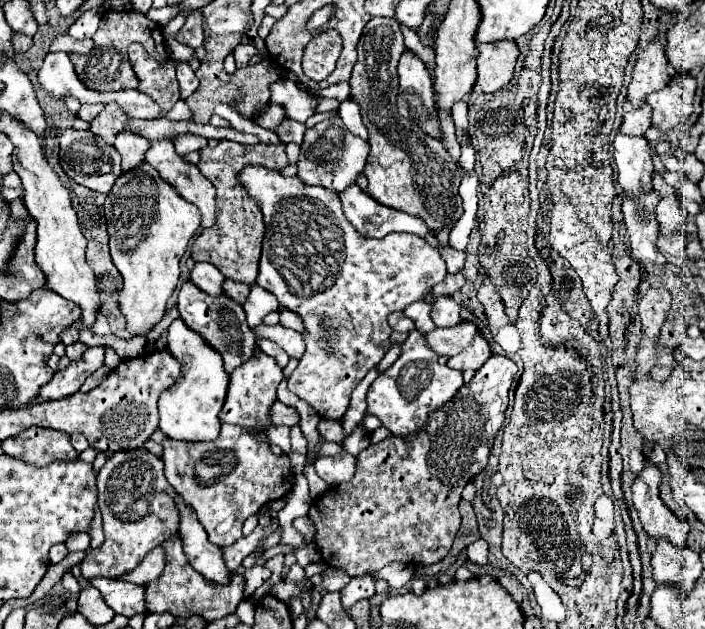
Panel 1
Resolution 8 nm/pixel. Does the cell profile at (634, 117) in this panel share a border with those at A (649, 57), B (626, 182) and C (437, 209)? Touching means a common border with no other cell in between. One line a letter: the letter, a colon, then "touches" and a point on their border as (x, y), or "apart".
A: touches (637, 106)
B: touches (631, 135)
C: apart

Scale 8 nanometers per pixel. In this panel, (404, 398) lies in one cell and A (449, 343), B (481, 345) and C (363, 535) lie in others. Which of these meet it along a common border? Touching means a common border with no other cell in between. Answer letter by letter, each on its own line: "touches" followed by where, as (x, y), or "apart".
A: touches (429, 346)
B: touches (453, 368)
C: touches (429, 416)

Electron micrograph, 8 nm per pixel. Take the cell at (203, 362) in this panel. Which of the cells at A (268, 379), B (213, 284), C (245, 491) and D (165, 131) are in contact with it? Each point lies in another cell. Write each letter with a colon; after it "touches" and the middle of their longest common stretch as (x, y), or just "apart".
A: touches (224, 400)
B: apart
C: touches (195, 441)
D: apart

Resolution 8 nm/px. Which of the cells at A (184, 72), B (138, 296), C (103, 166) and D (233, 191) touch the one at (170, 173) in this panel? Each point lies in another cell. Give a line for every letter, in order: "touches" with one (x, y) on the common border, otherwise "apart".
A: apart
B: touches (176, 189)
C: apart
D: touches (215, 195)

